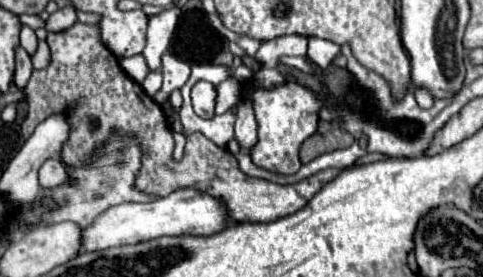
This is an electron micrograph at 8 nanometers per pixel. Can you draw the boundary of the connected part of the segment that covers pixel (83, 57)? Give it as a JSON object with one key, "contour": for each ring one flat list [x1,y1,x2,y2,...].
{"contour":[[76,23,70,29,48,33,46,41,50,45,52,59,46,69,32,73,30,83,24,89,24,93,28,95,28,117,22,123,22,135,28,139,38,123,54,113,70,109,72,131,68,143,62,147,62,157,68,165,84,165,94,145,104,141,112,129,136,133,138,137,142,137,144,147,142,171,136,179,136,185,142,191,164,197,176,189,196,187,213,197,222,197,230,207,231,222,236,223,268,223,292,215,300,211,326,183,340,175,340,171,328,169,294,185,278,185,272,181,254,179,240,171,238,161,230,151,220,149,200,133,194,133,192,141,188,139,184,159,174,161,174,135,164,109,150,95,146,95,142,85,138,85,136,93,136,81,122,71,114,53,104,47,98,25]]}

